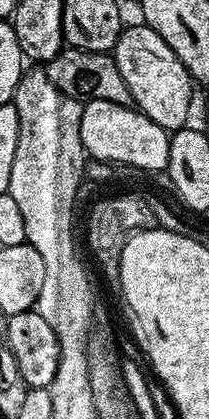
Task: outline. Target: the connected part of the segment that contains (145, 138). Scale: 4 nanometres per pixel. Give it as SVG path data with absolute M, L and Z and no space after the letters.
M90 100L82 106L82 121L80 122L80 136L85 152L93 160L101 163L121 163L129 169L136 167L140 171L160 171L167 172L170 161L170 135L162 129L162 125L154 125L150 117L146 117L135 106L124 106L114 104L113 101Z

